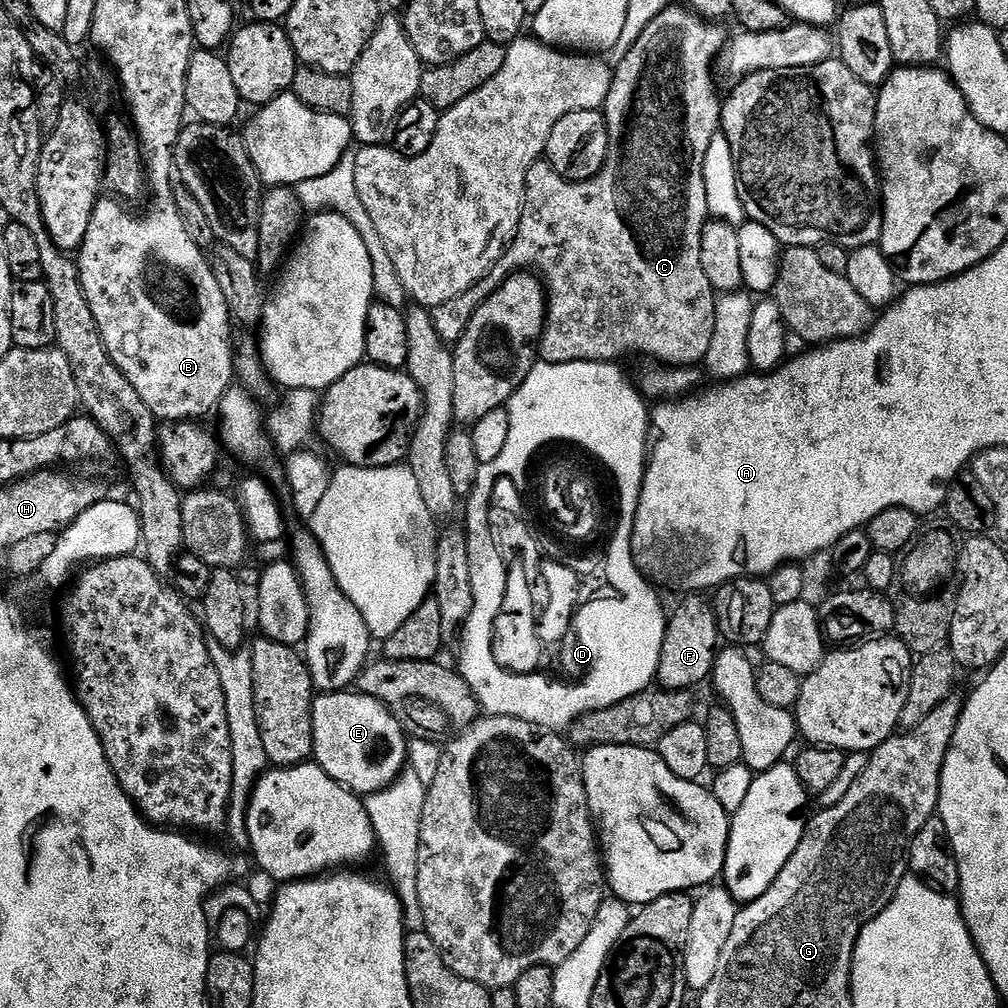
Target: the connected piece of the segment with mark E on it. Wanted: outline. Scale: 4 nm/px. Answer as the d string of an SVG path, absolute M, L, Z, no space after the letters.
M332 690L327 694L314 700L314 756L320 767L336 779L344 779L357 794L374 793L395 783L405 771L410 740L404 737L393 709L359 690Z

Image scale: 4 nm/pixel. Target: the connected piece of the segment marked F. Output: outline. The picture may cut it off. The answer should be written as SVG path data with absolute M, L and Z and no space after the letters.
M692 594L687 597L688 601L685 602L684 605L681 606L680 609L677 610L676 613L671 613L670 619L668 621L668 630L664 635L664 645L662 646L662 654L660 655L660 670L658 673L658 684L661 689L667 690L669 692L683 692L685 690L692 690L695 689L695 684L700 684L703 682L704 679L706 681L713 675L715 670L716 664L716 657L718 653L718 649L721 647L722 642L720 642L720 628L722 632L722 624L716 621L716 612L712 609L712 604L705 598L703 595L700 594Z

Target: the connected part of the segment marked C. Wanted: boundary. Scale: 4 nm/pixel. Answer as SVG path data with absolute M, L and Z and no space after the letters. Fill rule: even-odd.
M671 6L665 9L664 12L660 13L659 16L653 20L652 24L649 25L647 31L645 31L642 39L641 52L640 52L640 60L628 60L624 64L624 68L622 71L620 69L615 73L614 79L612 81L612 93L608 95L608 99L606 101L606 119L609 125L616 126L616 123L619 122L620 119L623 118L624 112L623 108L628 108L632 104L632 100L634 100L634 110L636 112L636 116L634 118L634 122L636 127L634 127L629 136L628 141L624 144L624 153L620 156L620 165L617 168L604 169L599 173L599 175L592 177L592 179L587 181L575 181L569 178L565 173L557 170L547 159L541 158L537 160L535 166L530 170L530 174L528 175L528 199L527 203L530 207L527 209L526 215L520 219L520 229L517 232L517 236L512 241L512 247L508 249L507 252L504 253L504 257L500 260L499 264L495 264L492 267L492 271L488 272L487 275L483 277L478 283L476 283L466 294L459 295L458 298L450 299L447 301L443 301L437 308L439 308L436 312L436 324L442 335L445 336L446 339L452 340L451 342L459 341L459 339L464 335L465 330L468 328L469 321L472 320L472 316L480 308L482 302L486 300L490 296L490 294L494 293L511 277L514 273L520 271L527 271L530 269L539 270L543 273L546 286L548 289L548 322L544 329L544 338L540 346L539 355L542 357L543 363L545 364L565 364L566 362L582 362L583 360L598 360L601 362L620 362L623 361L623 356L657 356L660 359L660 362L663 362L668 366L696 366L700 363L707 361L708 351L710 350L710 342L714 342L714 338L716 337L716 306L718 303L718 291L715 286L711 284L711 280L708 277L707 270L704 269L703 262L703 236L704 236L704 228L706 225L706 221L710 216L710 204L707 198L707 184L705 182L705 164L707 158L707 152L710 148L710 144L712 144L712 140L715 136L719 135L721 129L721 114L723 112L723 103L721 96L719 97L716 88L716 82L714 80L715 68L719 59L719 55L724 51L727 47L727 44L730 40L730 34L727 34L725 25L709 22L707 19L701 18L695 11L689 10L683 6ZM596 200L600 200L600 208L596 208Z

